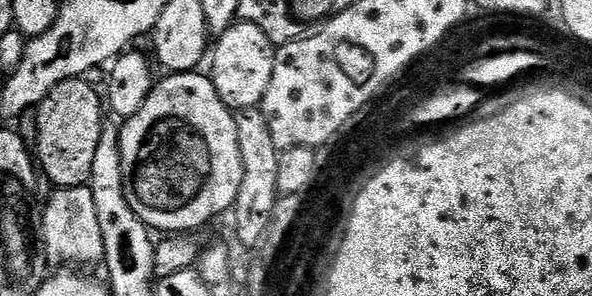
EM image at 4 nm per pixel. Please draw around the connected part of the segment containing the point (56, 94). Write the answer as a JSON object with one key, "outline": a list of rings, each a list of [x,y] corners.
{"outline":[[[85,77],[69,78],[60,84],[56,84],[56,88],[52,88],[52,92],[48,92],[48,96],[36,108],[38,114],[38,154],[36,150],[36,162],[46,173],[46,178],[58,188],[67,186],[85,186],[89,183],[92,176],[92,160],[96,157],[96,148],[100,145],[100,132],[104,125],[102,119],[102,110],[104,114],[104,98],[101,93],[94,91],[94,86]]]}

